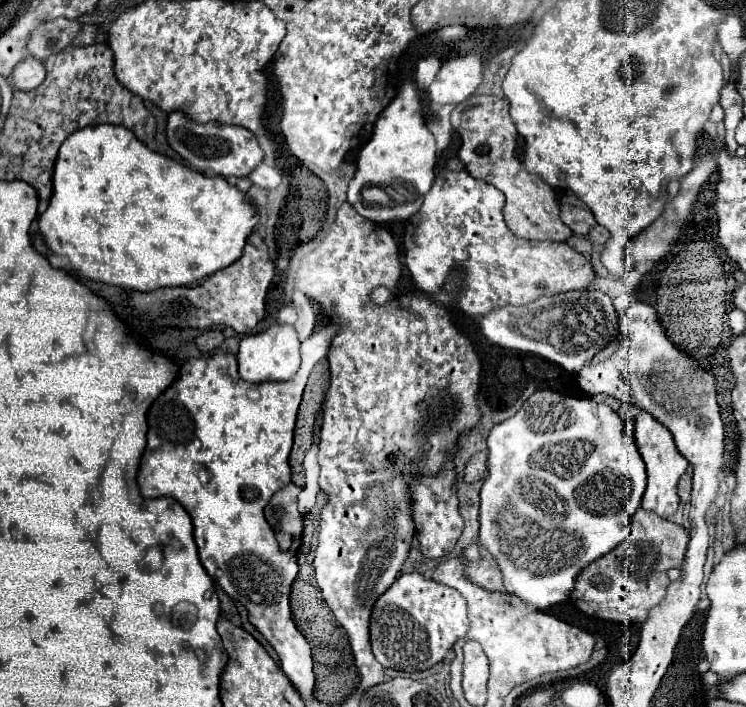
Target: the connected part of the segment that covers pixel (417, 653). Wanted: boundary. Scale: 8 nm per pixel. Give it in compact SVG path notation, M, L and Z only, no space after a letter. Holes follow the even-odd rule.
M405 573L401 575L391 589L379 597L379 601L373 607L371 615L371 645L373 645L373 655L383 667L391 667L397 671L425 671L437 665L439 661L445 659L447 651L467 633L469 629L469 619L467 619L467 603L459 591L441 585L437 581L425 579L419 573ZM397 635L403 635L401 641L397 641Z

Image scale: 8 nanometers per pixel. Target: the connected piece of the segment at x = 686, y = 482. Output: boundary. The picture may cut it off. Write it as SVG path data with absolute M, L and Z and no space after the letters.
M687 467L687 471L683 473L683 477L679 481L679 497L681 497L681 503L689 503L689 499L691 499L691 475L693 475L693 469Z

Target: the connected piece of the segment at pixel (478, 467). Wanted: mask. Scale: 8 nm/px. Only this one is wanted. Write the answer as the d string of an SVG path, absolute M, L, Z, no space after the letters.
M487 451L473 455L465 467L465 481L481 481L487 477Z

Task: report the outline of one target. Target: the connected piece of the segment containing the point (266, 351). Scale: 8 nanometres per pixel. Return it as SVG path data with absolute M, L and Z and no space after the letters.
M271 325L263 333L245 337L241 341L237 361L239 361L239 375L245 381L261 383L261 381L287 381L287 379L291 379L297 373L299 363L301 363L299 339L297 339L295 327L293 325Z

